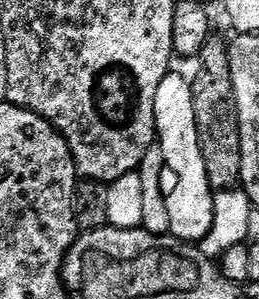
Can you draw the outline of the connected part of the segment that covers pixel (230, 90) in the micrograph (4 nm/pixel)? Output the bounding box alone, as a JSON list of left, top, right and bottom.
[191,36,241,191]

